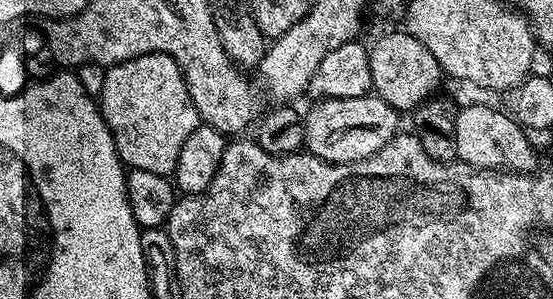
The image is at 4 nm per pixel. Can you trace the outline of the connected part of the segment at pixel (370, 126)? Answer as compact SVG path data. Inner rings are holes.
M376 95L365 97L328 97L314 103L310 114L305 114L305 152L333 165L347 165L349 161L368 159L398 136L399 110L392 108Z

